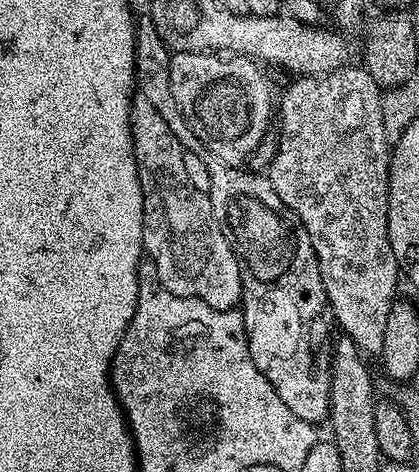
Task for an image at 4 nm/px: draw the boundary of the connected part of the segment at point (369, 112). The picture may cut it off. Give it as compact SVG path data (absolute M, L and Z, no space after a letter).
M345 66L335 68L333 72L323 72L321 76L297 76L292 85L284 92L284 97L278 100L278 124L280 132L276 142L276 153L272 163L266 169L266 175L278 198L294 210L294 214L304 223L306 234L310 234L310 242L314 246L314 254L318 258L318 266L322 274L324 289L328 295L328 307L338 325L339 331L359 346L361 353L378 354L382 350L382 337L386 334L386 318L390 318L390 310L396 296L396 275L401 275L402 269L396 262L396 255L390 246L388 237L388 161L390 159L390 137L386 134L382 122L382 89L363 66Z

